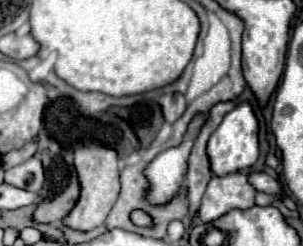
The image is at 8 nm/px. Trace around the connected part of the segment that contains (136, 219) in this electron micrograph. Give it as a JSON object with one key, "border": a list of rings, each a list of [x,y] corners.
{"border":[[[134,209],[130,213],[130,217],[132,217],[132,223],[138,227],[154,227],[154,219],[150,217],[150,213],[146,213],[142,209]]]}

